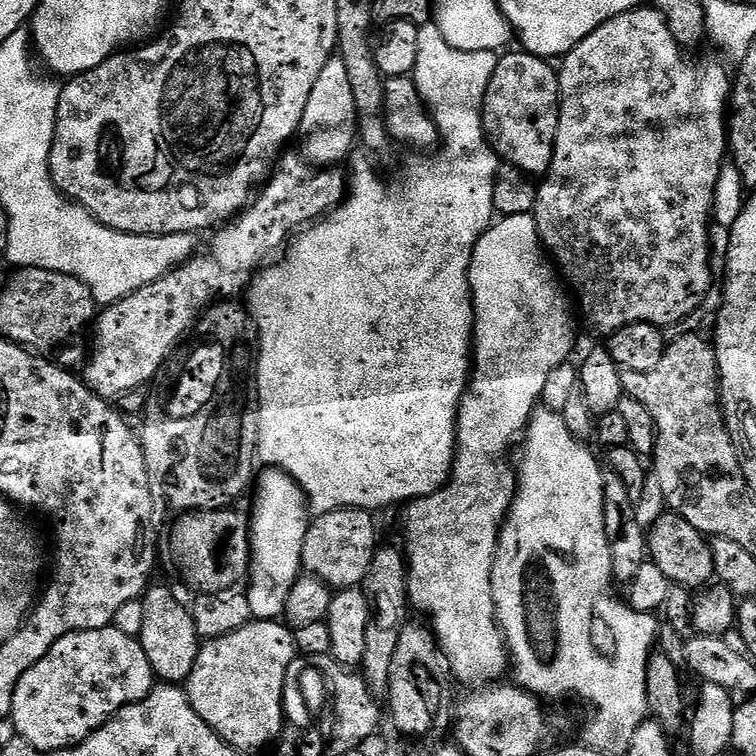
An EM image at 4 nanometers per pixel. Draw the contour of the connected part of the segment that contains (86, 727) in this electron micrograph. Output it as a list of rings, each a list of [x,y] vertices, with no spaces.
[[[116,627],[66,634],[66,638],[58,638],[58,642],[54,642],[50,654],[46,654],[42,662],[30,666],[30,670],[22,674],[14,692],[11,718],[17,727],[18,736],[26,738],[26,742],[30,742],[30,746],[34,746],[41,754],[55,754],[63,748],[82,744],[117,712],[137,704],[152,692],[154,673],[150,658],[146,658],[146,650],[142,650],[139,639],[133,633],[131,636]]]

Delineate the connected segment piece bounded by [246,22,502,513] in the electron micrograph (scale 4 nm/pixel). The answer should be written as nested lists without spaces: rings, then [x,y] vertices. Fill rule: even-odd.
[[[435,22],[421,23],[419,29],[418,62],[414,79],[420,95],[424,98],[424,103],[427,104],[440,130],[442,147],[435,154],[412,154],[416,156],[410,157],[408,165],[401,170],[400,181],[392,185],[388,185],[380,177],[379,170],[372,165],[371,155],[353,155],[350,160],[352,176],[350,172],[347,177],[348,193],[343,202],[327,216],[307,225],[287,245],[288,257],[285,260],[277,259],[263,270],[257,271],[252,287],[246,296],[246,304],[251,311],[258,333],[258,359],[256,361],[256,377],[260,391],[258,456],[265,465],[281,468],[295,477],[303,486],[311,507],[317,513],[333,512],[335,508],[377,510],[376,508],[388,508],[391,504],[404,506],[417,500],[419,496],[431,496],[433,492],[437,492],[439,488],[448,483],[450,473],[454,468],[454,457],[458,452],[458,443],[456,444],[458,409],[464,401],[464,393],[468,390],[470,377],[474,371],[476,305],[471,282],[472,255],[484,231],[492,227],[496,212],[494,194],[491,190],[459,192],[459,188],[460,180],[466,179],[467,176],[472,180],[480,180],[485,176],[488,182],[492,182],[495,181],[497,172],[500,171],[502,161],[497,156],[496,149],[492,147],[488,133],[484,130],[484,99],[496,69],[498,56],[495,52],[466,53],[464,50],[456,50],[450,46],[449,42],[446,42],[446,38],[443,37]],[[440,176],[444,179],[449,192],[440,188]]]

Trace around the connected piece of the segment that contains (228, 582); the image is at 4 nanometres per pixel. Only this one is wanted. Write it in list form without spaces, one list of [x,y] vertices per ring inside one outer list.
[[[237,510],[185,512],[172,528],[172,556],[193,593],[209,596],[237,587],[250,568],[250,520]]]

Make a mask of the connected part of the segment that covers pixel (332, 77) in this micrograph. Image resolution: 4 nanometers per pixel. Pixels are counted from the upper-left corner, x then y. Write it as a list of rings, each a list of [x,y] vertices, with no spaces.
[[[333,58],[322,66],[322,74],[318,74],[318,82],[314,82],[314,90],[310,90],[310,102],[306,102],[306,110],[302,114],[298,133],[299,151],[305,160],[313,166],[340,166],[353,155],[358,144],[358,117],[354,90],[350,90],[350,78],[346,75],[346,62]]]

